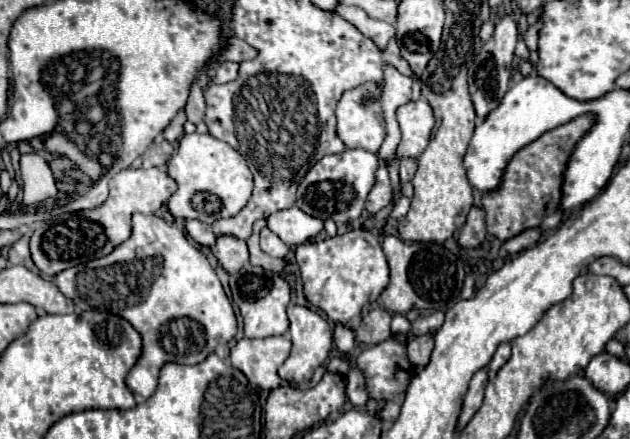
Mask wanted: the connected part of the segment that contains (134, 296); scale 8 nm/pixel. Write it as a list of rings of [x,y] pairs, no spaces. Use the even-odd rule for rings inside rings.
[[[136,212],[136,214],[132,216],[132,236],[130,236],[124,244],[120,244],[118,248],[114,248],[114,250],[112,250],[108,256],[104,256],[104,258],[92,260],[90,264],[78,264],[78,266],[74,266],[74,268],[68,268],[68,270],[60,272],[58,276],[54,276],[54,280],[56,280],[56,286],[60,288],[60,292],[62,292],[64,296],[68,296],[68,298],[76,304],[76,310],[102,310],[102,306],[104,306],[108,312],[112,312],[112,314],[116,314],[116,316],[122,316],[124,320],[128,320],[128,322],[136,328],[136,332],[142,336],[142,354],[140,354],[138,362],[134,364],[134,368],[128,372],[128,376],[126,376],[126,386],[128,386],[134,394],[140,394],[140,396],[144,396],[144,398],[150,398],[150,396],[154,394],[156,384],[158,384],[158,372],[160,372],[160,368],[162,368],[166,362],[176,362],[176,364],[200,364],[202,360],[206,360],[208,354],[214,352],[214,348],[216,348],[218,344],[230,342],[230,340],[234,338],[234,334],[236,334],[236,316],[234,316],[232,304],[228,302],[228,298],[226,298],[226,294],[224,294],[224,288],[222,288],[222,284],[220,284],[216,272],[214,272],[212,266],[208,264],[206,256],[204,256],[198,248],[194,248],[194,246],[188,242],[188,238],[184,236],[184,232],[180,232],[178,228],[166,224],[162,218],[158,218],[158,216],[154,216],[154,214],[152,214],[152,216],[144,216],[144,214]]]

